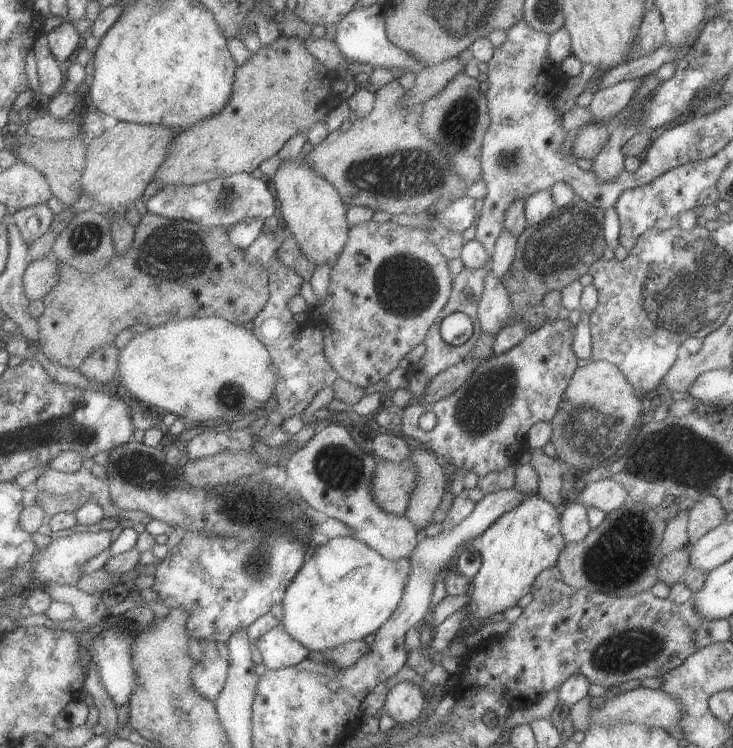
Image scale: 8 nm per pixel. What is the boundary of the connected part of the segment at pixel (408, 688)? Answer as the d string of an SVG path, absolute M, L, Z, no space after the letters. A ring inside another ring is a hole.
M401 682L392 687L386 697L383 710L398 724L411 724L423 716L426 694L421 686L412 682Z

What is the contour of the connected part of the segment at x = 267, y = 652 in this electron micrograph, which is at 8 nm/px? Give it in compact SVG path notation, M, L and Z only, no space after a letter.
M279 624L255 643L263 658L263 664L272 670L296 666L310 656L310 651L295 640L283 624Z

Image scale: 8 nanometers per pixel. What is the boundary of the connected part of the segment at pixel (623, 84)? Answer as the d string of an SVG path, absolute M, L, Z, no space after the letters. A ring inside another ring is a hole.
M647 75L620 81L618 84L594 92L591 102L587 106L592 119L595 121L601 120L601 122L611 120L619 110L623 110L623 106L627 106L633 92L645 82L645 78L647 78Z

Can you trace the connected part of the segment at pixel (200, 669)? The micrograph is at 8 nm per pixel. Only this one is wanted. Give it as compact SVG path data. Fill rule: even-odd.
M190 636L189 640L191 642L191 656L195 662L193 672L191 672L191 680L195 684L195 690L199 692L199 696L205 696L207 700L216 702L225 688L227 676L229 676L229 666L231 666L229 648L223 642L199 640L193 636Z

